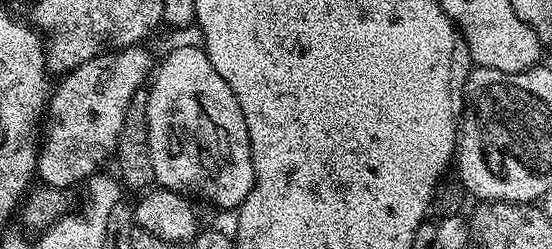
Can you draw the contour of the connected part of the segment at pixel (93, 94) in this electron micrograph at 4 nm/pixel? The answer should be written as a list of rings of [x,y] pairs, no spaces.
[[[132,45],[123,49],[112,49],[102,55],[95,56],[82,66],[67,73],[58,88],[53,89],[46,109],[46,128],[48,137],[43,137],[38,148],[36,171],[45,185],[57,190],[68,188],[71,184],[81,184],[97,175],[104,164],[104,159],[111,157],[116,151],[116,143],[122,134],[122,122],[126,122],[126,106],[130,106],[130,98],[145,85],[154,68],[154,60],[141,45]]]

